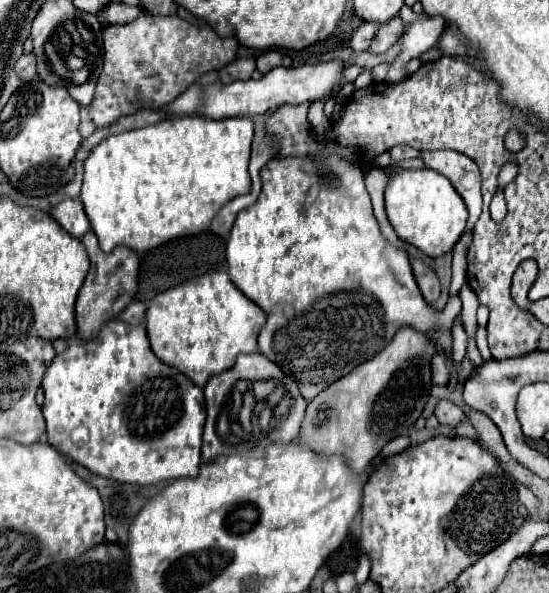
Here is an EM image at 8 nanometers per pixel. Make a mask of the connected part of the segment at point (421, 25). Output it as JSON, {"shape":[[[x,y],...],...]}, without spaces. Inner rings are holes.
{"shape":[[[442,16],[424,18],[424,20],[414,22],[412,26],[408,26],[408,30],[402,36],[402,52],[396,58],[396,62],[392,64],[385,82],[396,84],[396,82],[404,80],[406,78],[406,72],[402,70],[404,64],[408,60],[412,60],[412,58],[418,58],[428,48],[436,46],[440,36],[442,36],[442,32],[444,32],[444,28],[446,28],[446,20]]]}

